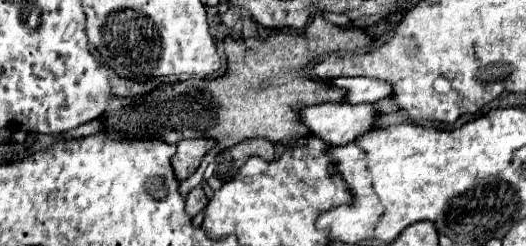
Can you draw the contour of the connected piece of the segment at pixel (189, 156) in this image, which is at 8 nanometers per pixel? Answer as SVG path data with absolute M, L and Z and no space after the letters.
M184 139L178 143L178 151L172 157L174 173L180 181L188 179L200 165L202 157L214 147L214 139Z

